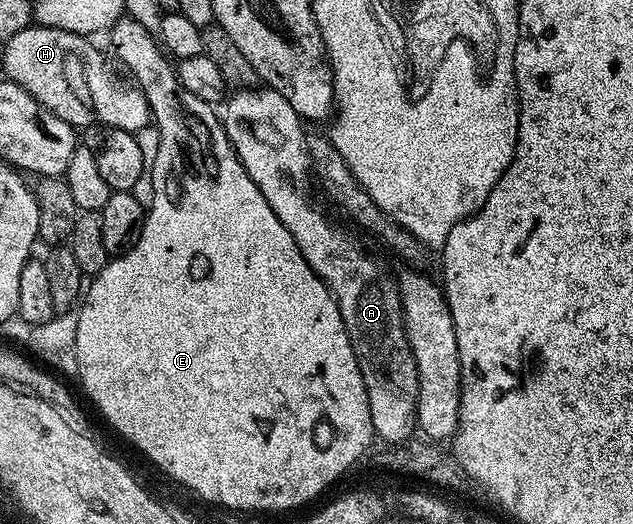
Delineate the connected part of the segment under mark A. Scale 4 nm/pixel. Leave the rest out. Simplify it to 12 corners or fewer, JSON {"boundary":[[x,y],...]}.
{"boundary":[[275,89],[226,98],[249,179],[335,296],[374,436],[417,429],[396,274],[315,206],[305,122]]}

